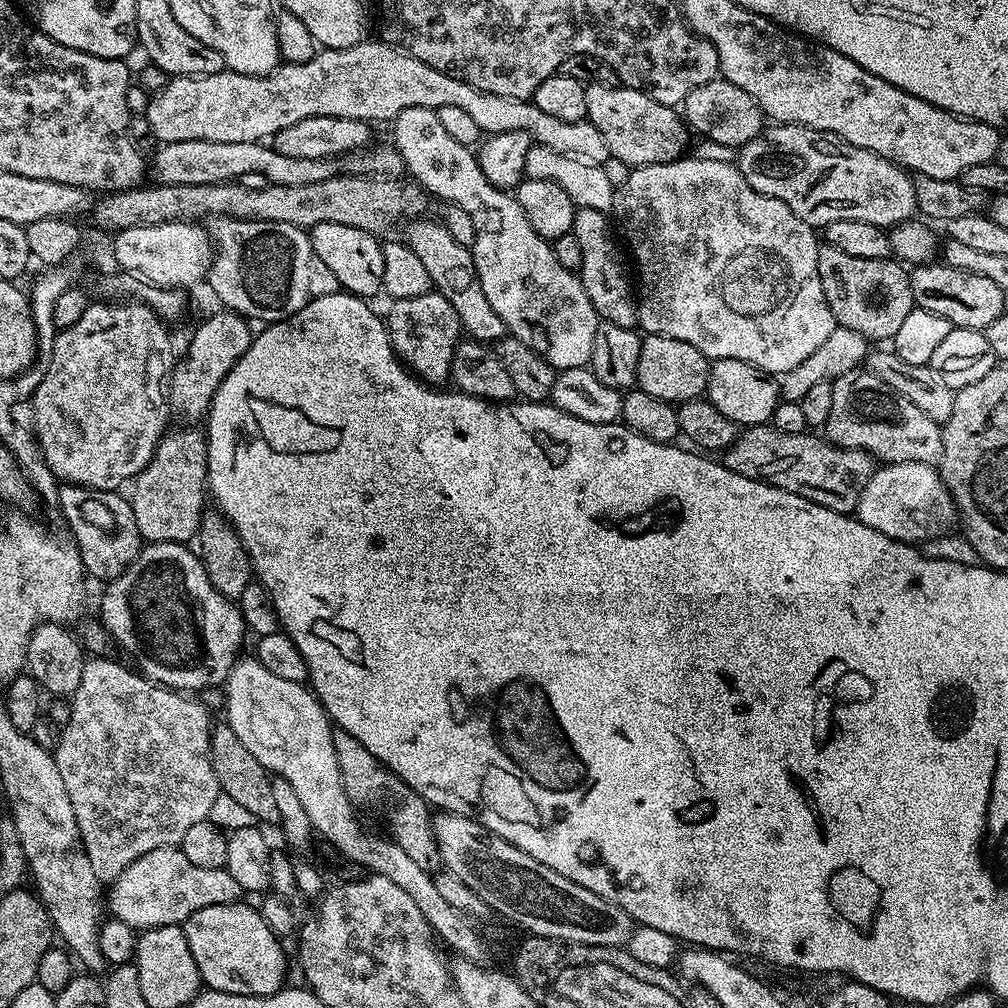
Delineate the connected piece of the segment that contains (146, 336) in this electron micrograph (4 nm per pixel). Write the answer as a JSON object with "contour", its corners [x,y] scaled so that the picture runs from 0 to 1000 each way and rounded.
{"contour":[[[88,301],[85,312],[73,323],[56,330],[44,374],[32,392],[32,406],[40,452],[57,477],[97,486],[118,485],[118,480],[126,481],[147,461],[168,424],[165,382],[177,353],[171,350],[168,322],[147,302],[134,301]]]}

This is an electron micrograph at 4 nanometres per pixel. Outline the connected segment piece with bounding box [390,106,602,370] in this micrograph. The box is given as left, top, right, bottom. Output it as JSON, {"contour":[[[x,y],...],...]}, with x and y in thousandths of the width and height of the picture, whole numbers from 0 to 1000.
{"contour":[[[407,105],[388,120],[387,127],[404,174],[426,195],[458,204],[466,212],[466,220],[470,220],[467,248],[474,280],[478,280],[478,292],[482,292],[490,312],[498,315],[501,326],[514,339],[522,339],[526,347],[538,350],[553,367],[580,364],[587,355],[589,331],[596,315],[589,308],[589,300],[581,296],[574,273],[550,256],[547,241],[526,224],[511,193],[488,184],[478,173],[473,152],[446,137],[438,121],[435,121],[432,107]]]}

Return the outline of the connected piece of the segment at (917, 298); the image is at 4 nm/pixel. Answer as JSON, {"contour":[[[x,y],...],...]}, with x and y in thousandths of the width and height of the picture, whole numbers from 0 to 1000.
{"contour":[[[926,260],[908,263],[902,269],[901,275],[908,305],[935,312],[935,315],[941,317],[945,325],[975,327],[998,308],[998,291],[988,281],[982,280],[982,276],[974,276],[974,272],[962,272],[958,268],[941,266],[936,261]]]}

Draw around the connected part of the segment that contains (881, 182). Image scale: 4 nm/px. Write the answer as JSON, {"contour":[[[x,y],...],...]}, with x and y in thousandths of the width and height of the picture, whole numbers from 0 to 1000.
{"contour":[[[795,123],[762,125],[744,141],[740,141],[733,148],[732,155],[736,177],[740,177],[740,181],[744,181],[744,185],[752,188],[752,192],[760,192],[764,196],[772,196],[772,200],[780,200],[780,204],[784,204],[784,208],[792,212],[796,220],[806,223],[810,228],[815,228],[823,220],[831,220],[834,216],[863,220],[881,228],[910,213],[905,175],[898,168],[886,159],[875,157],[863,149],[855,149],[855,145],[847,145],[822,131],[797,127]]]}

